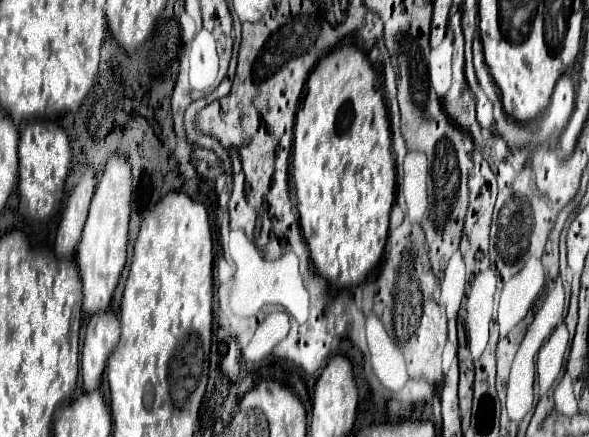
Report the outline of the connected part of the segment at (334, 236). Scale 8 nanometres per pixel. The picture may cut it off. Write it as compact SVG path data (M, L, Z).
M339 44L335 46L323 60L317 62L317 66L311 70L307 78L307 86L303 92L303 106L301 112L303 116L295 118L295 132L293 132L293 170L295 170L295 194L297 194L297 208L299 208L299 224L303 238L309 246L311 262L317 268L317 272L335 288L341 286L357 286L361 280L367 278L367 274L379 264L383 246L387 240L387 230L389 230L389 210L395 200L395 158L391 152L391 130L389 130L389 120L387 120L387 108L383 102L383 92L381 84L377 86L377 74L373 66L369 64L367 56L351 46L351 44Z

